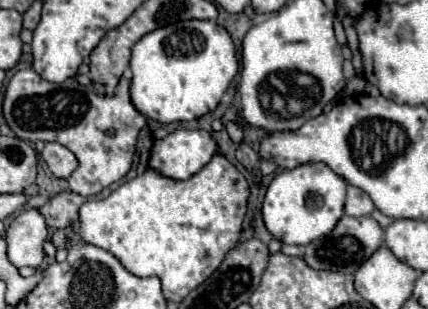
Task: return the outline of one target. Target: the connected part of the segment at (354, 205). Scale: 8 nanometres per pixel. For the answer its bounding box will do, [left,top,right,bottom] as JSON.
[345,185,375,217]

